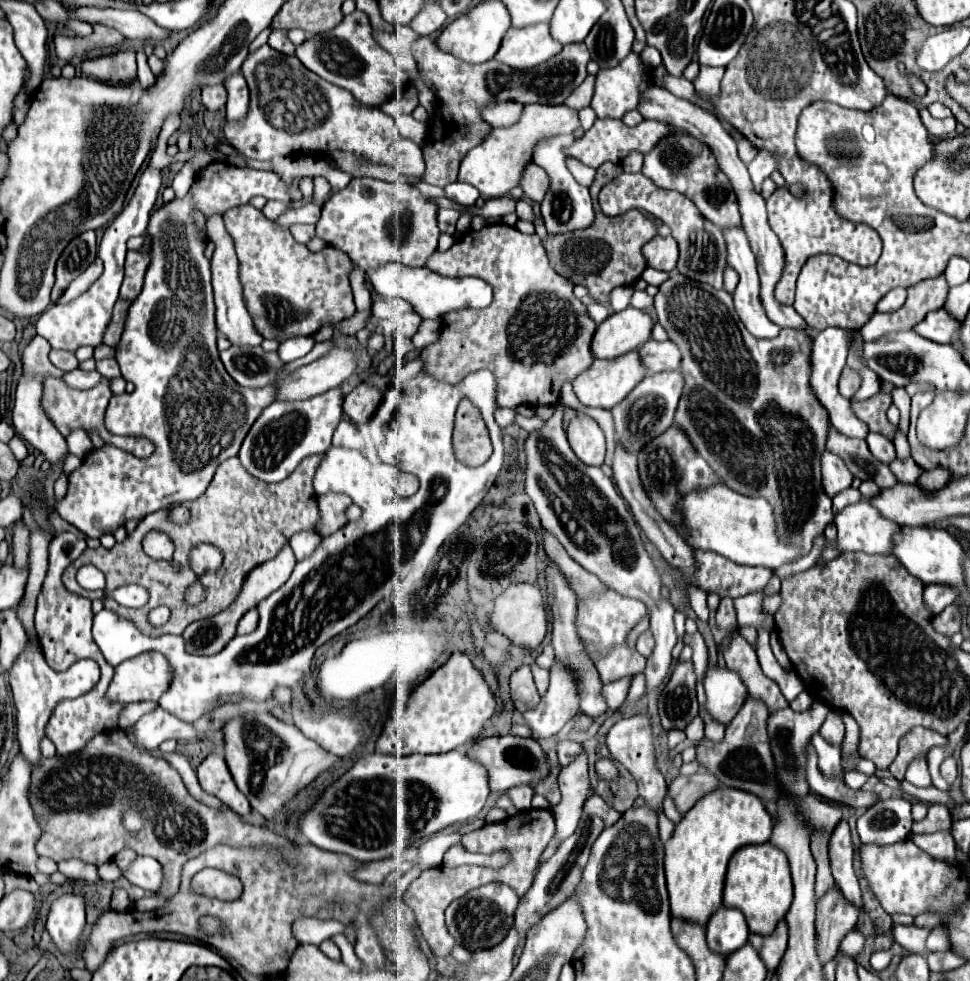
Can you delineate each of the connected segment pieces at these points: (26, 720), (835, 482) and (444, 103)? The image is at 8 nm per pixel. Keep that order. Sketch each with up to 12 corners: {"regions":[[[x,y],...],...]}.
{"regions":[[[30,639],[10,669],[18,741],[36,765],[60,699],[100,679],[92,659],[48,667]],[[822,453],[822,487],[834,497],[852,483],[844,461]],[[418,37],[436,89],[424,183],[454,183],[500,101],[558,105],[586,77],[584,43],[530,71],[468,65]]]}

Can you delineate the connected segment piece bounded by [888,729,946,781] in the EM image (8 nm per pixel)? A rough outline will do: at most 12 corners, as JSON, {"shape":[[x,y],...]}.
{"shape":[[910,729],[900,739],[898,755],[888,771],[902,781],[912,757],[934,745],[944,735],[932,729]]}

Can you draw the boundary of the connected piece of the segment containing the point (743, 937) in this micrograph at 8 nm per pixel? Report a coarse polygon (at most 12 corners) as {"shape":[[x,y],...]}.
{"shape":[[720,907],[706,925],[714,953],[730,955],[748,941],[738,909]]}

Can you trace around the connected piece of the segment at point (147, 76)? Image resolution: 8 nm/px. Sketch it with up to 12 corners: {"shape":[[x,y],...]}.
{"shape":[[138,51],[138,81],[148,89],[156,81],[144,51]]}

